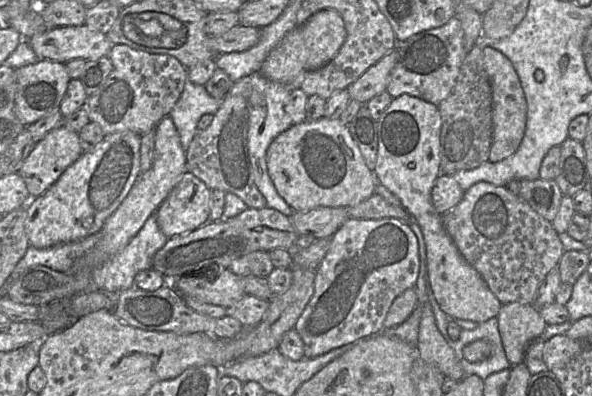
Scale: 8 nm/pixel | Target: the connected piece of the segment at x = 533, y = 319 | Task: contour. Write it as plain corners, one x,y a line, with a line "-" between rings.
504,304
497,320
507,360
513,366
524,360
528,346
544,334
547,326
539,309
532,304

